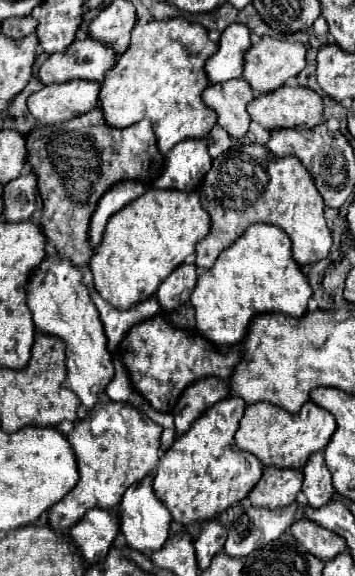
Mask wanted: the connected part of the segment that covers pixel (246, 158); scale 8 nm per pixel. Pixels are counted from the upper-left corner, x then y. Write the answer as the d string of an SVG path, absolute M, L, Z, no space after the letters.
M256 143L232 147L212 161L212 167L202 183L202 203L212 219L212 227L210 233L196 245L196 267L200 269L210 269L220 251L226 249L230 243L234 243L254 223L270 223L284 229L292 241L294 261L300 267L326 259L326 255L330 253L332 237L324 221L324 201L314 187L312 175L302 167L302 163L296 157L276 157L264 145Z

